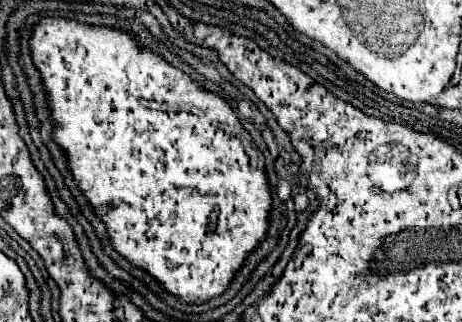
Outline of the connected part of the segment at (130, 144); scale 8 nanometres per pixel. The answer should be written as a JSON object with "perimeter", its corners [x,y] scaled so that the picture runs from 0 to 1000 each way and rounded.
{"perimeter":[[[102,53],[71,87],[65,140],[69,140],[74,202],[82,208],[95,270],[108,295],[108,339],[121,351],[121,357],[113,357],[121,376],[117,432],[147,475],[147,500],[152,500],[160,556],[165,556],[169,581],[182,593],[182,606],[190,612],[190,624],[199,630],[203,655],[225,680],[247,773],[255,786],[264,786],[273,804],[281,804],[290,823],[316,835],[325,854],[333,854],[359,891],[359,904],[390,916],[398,935],[442,935],[442,929],[476,916],[494,891],[494,879],[506,860],[506,848],[515,842],[515,829],[532,811],[537,786],[567,748],[576,705],[580,705],[576,674],[584,655],[584,593],[580,593],[580,568],[571,550],[571,488],[558,469],[545,429],[537,425],[532,407],[519,394],[498,326],[481,301],[468,301],[463,289],[429,270],[407,233],[377,214],[342,171],[333,171],[325,158],[303,158],[286,109],[251,96],[251,90],[190,84],[169,65]]]}

